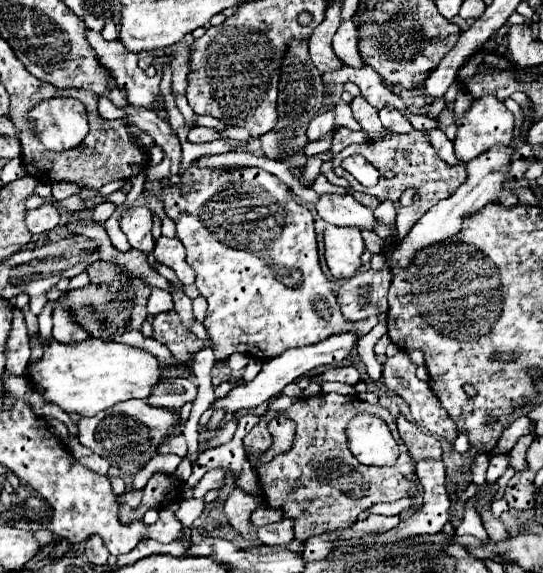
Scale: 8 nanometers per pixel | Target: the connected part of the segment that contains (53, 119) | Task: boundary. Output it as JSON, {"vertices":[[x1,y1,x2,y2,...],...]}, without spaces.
{"vertices":[[53,97,37,103,29,109,27,123,49,151,73,149,89,131,85,105,73,97]]}

